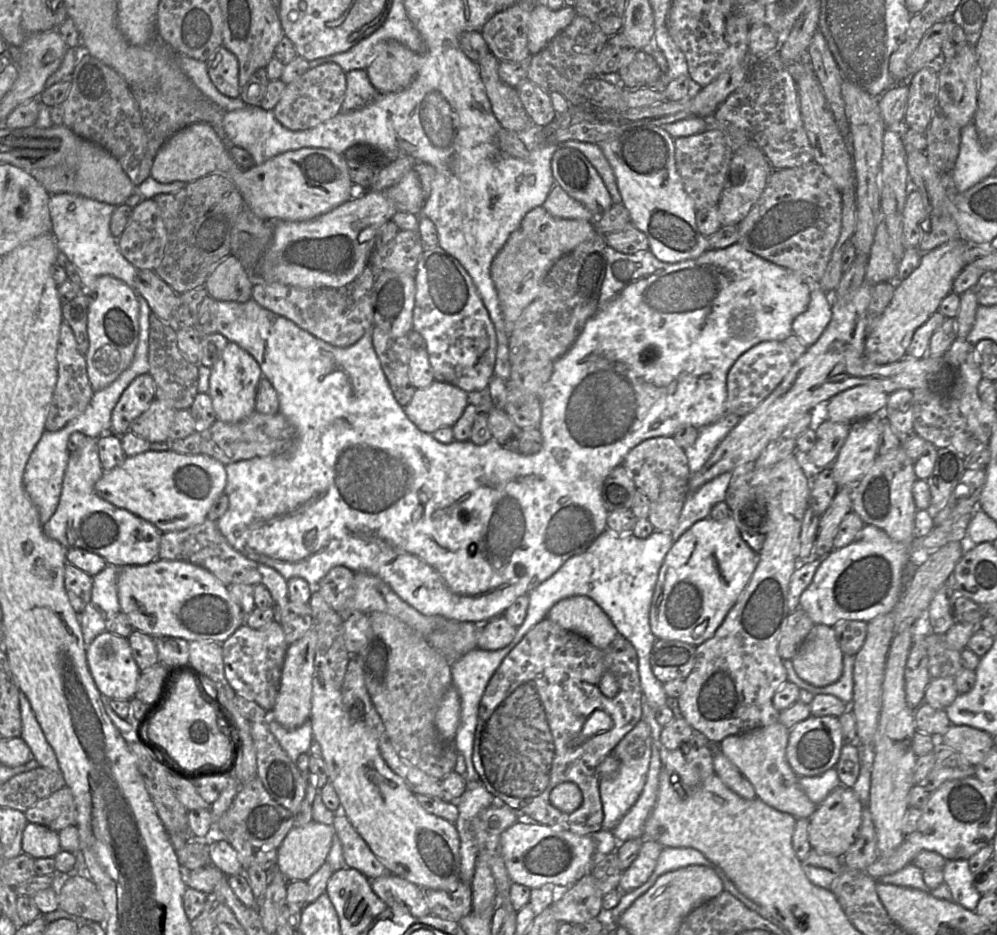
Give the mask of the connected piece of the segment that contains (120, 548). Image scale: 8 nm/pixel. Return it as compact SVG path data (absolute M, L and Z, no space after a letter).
M85 437L82 445L70 453L56 511L43 524L43 531L66 549L80 548L103 557L107 564L125 567L145 565L158 558L162 531L136 514L116 507L95 493L94 485L102 477L97 438Z

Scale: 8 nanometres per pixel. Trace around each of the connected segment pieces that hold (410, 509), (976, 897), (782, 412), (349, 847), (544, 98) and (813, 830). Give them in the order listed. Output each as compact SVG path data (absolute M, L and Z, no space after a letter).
M735 243L726 248L709 249L704 252L701 256L695 259L689 259L678 263L662 262L658 258L656 258L650 250L634 254L624 254L615 250L612 247L607 246L605 248L605 256L607 260L607 268L603 283L601 285L600 297L596 311L587 320L582 332L580 333L572 347L568 350L568 352L555 362L553 373L549 381L542 389L541 394L539 395L541 403L541 422L539 425L539 431L542 435L543 444L541 450L538 453L532 455L524 455L519 452L513 452L508 449L505 449L495 439L492 438L483 445L476 445L470 442L469 440L454 440L449 444L444 444L437 441L432 434L419 430L417 426L405 414L403 407L398 404L398 402L394 398L394 395L391 391L385 374L383 373L379 359L373 347L372 328L367 330L363 334L363 336L351 346L337 347L323 341L322 339L315 337L306 330L303 330L291 320L260 306L252 298L244 303L239 303L235 301L217 301L218 332L225 336L229 342L236 343L253 356L253 358L259 364L263 376L266 377L272 383L274 389L278 394L279 412L283 414L295 426L297 430L297 439L293 450L289 450L285 453L277 455L254 457L252 459L241 460L225 465L227 479L224 493L228 496L229 507L227 511L215 521L219 531L223 534L228 543L235 550L237 550L238 552L240 552L251 560L276 569L286 580L289 580L293 577L301 577L313 587L316 586L332 568L336 566L346 566L355 573L367 572L378 576L385 583L387 583L402 600L404 600L406 603L411 605L423 615L441 615L449 620L473 623L485 623L486 621L490 621L495 617L503 616L502 614L516 600L516 598L521 595L529 594L538 585L540 585L542 582L551 577L569 558L584 552L593 543L593 541L595 541L607 529L607 517L609 512L606 509L605 503L603 502L602 498L603 483L606 477L615 467L622 465L629 451L649 438L659 436L673 436L676 430L683 425L691 425L696 427L697 429L701 429L721 419L726 414L727 375L735 361L743 353L745 353L747 350L749 350L760 342L770 340L783 342L787 337L792 335L793 320L807 309L810 301L811 284L805 278L789 269L786 269L766 259L761 258L760 256L747 250L739 243Z
M947 860L943 868L944 883L949 887L952 901L969 911L974 911L981 898L973 883L973 873L968 860Z
M864 283L851 300L832 304L832 317L820 338L793 363L776 389L755 410L742 417L718 445L707 462L695 474L690 474L689 493L725 473L751 468L763 449L779 437L786 427L806 412L820 411L837 394L856 386L867 385L888 396L899 389L926 388L928 380L946 367L944 357L926 355L921 359L904 357L887 365L870 362L864 355L867 336L867 309L871 286Z
M343 809L342 814L335 815L332 826L340 839L347 867L358 870L370 880L389 873L354 829Z
M528 78L516 86L521 102L536 127L545 127L558 116L550 94Z
M840 785L833 790L810 817L809 843L818 854L842 858L858 837L864 805L852 788Z

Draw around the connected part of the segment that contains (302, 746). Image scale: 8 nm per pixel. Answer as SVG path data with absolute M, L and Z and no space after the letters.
M268 719L270 732L275 736L282 749L286 752L292 762L296 764L300 754L310 755L310 743L313 740L311 721L295 729L287 729L273 719Z

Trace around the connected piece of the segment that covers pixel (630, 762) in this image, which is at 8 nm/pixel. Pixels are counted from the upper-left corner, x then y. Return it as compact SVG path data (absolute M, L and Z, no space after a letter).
M640 719L633 729L621 739L612 754L619 761L618 772L613 778L600 778L599 781L599 791L603 809L602 828L607 831L612 831L620 822L623 816L637 801L645 785L652 754L652 733L649 724L645 720Z

